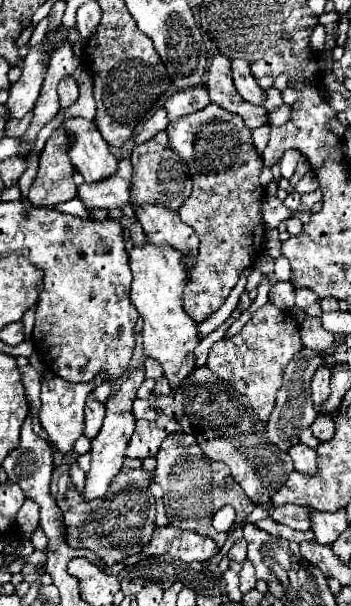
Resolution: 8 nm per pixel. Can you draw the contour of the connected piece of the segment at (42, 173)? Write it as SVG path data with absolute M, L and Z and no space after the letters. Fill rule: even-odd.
M58 127L46 141L46 147L40 155L36 181L32 183L28 193L28 199L34 207L54 207L76 197L78 187L72 181L74 165L70 163L68 147L70 135L68 131L62 131L62 127Z

